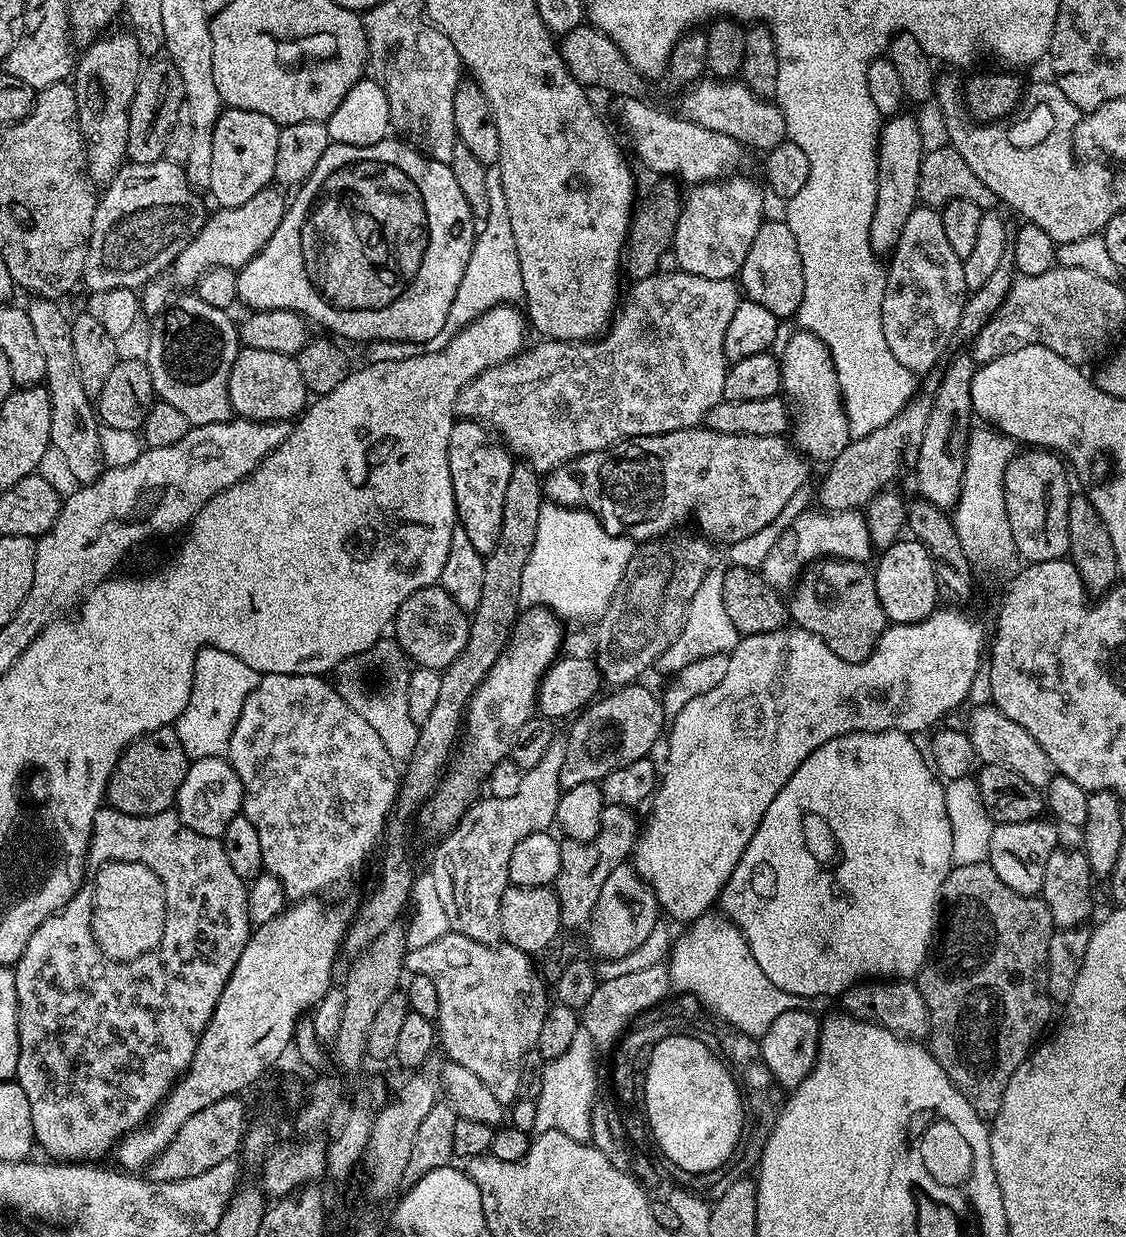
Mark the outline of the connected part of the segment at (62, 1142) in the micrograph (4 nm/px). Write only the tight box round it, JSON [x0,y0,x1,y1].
[14,806,250,1162]

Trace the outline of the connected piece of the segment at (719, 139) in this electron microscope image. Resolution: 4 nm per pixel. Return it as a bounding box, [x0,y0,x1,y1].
[615,96,746,186]

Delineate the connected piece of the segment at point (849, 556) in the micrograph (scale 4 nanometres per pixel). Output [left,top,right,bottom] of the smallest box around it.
[762,510,873,589]

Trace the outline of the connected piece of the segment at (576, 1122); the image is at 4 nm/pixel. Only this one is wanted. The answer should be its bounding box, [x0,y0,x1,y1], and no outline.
[536,1030,597,1142]

